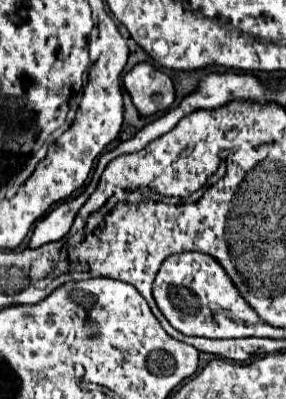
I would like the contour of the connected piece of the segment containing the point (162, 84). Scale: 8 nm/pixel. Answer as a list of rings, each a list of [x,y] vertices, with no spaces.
[[[137,63],[123,77],[123,83],[141,115],[163,113],[175,101],[171,79],[151,63]]]

